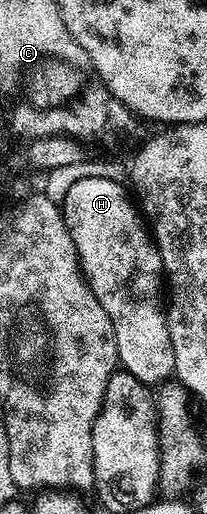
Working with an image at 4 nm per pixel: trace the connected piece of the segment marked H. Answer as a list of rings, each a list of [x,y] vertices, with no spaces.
[[[82,178],[70,186],[62,211],[84,279],[94,298],[102,302],[102,310],[110,314],[119,367],[149,386],[171,381],[176,367],[174,342],[170,342],[168,317],[162,303],[164,263],[129,189],[110,178]]]

